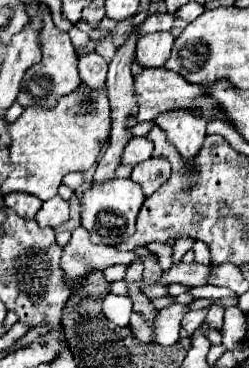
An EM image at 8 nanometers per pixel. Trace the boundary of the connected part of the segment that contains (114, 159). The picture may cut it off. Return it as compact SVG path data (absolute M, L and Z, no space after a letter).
M135 27L129 35L129 39L117 49L113 61L109 63L109 73L107 73L107 91L109 91L109 101L111 101L111 119L113 119L113 127L111 127L111 137L109 137L109 147L105 151L105 155L101 157L101 161L97 163L95 175L93 175L93 183L105 183L115 179L115 169L121 165L121 155L123 155L123 147L129 143L129 139L133 137L131 129L137 125L135 121L135 87L133 87L133 73L131 73L131 63L135 61L135 47L139 41L139 27Z

